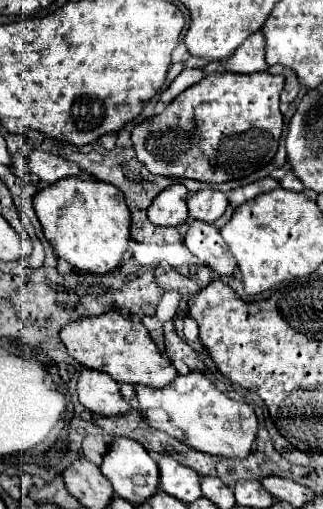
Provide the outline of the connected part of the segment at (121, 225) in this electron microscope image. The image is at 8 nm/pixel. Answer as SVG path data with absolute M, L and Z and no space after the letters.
M65 177L39 189L33 197L33 209L55 255L67 259L77 271L101 275L121 265L127 251L131 215L123 193L115 185L97 179Z

